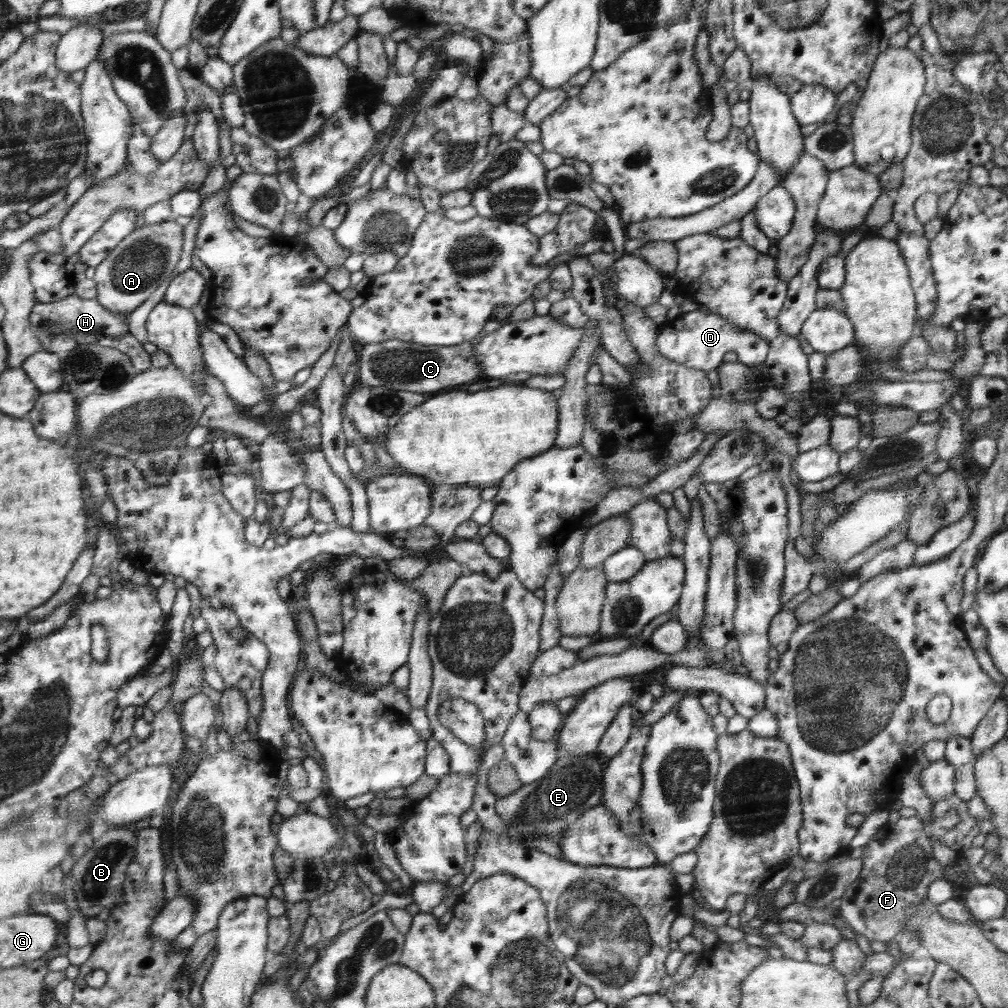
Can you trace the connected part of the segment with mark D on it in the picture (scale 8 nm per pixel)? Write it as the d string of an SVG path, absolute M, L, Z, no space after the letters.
M699 309L679 314L662 325L657 338L657 348L662 356L666 356L676 364L685 365L686 368L694 368L706 373L724 363L724 354L730 351L736 352L738 361L742 364L757 365L765 362L768 358L769 346L768 340L762 340L754 332L736 328L725 317L711 311L706 314Z

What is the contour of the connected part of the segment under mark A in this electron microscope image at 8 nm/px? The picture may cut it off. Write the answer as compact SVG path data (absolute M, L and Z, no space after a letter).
M175 220L146 224L132 232L97 269L99 300L114 314L128 316L146 304L152 294L176 272L184 250L184 228Z

